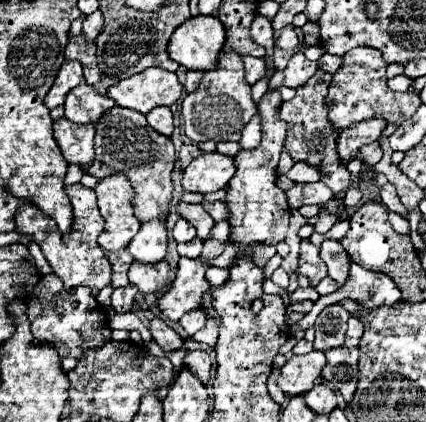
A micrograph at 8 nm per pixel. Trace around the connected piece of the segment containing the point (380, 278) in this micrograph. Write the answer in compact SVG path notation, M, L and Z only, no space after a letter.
M351 264L347 284L341 290L333 292L331 296L321 296L319 302L313 306L313 310L297 323L297 329L305 331L313 327L323 306L337 304L343 298L351 298L351 300L359 302L361 306L373 310L373 308L381 308L381 306L393 306L395 302L401 300L401 292L395 286L395 282L389 276L385 276L383 272L373 272L373 270L365 270L357 264Z

